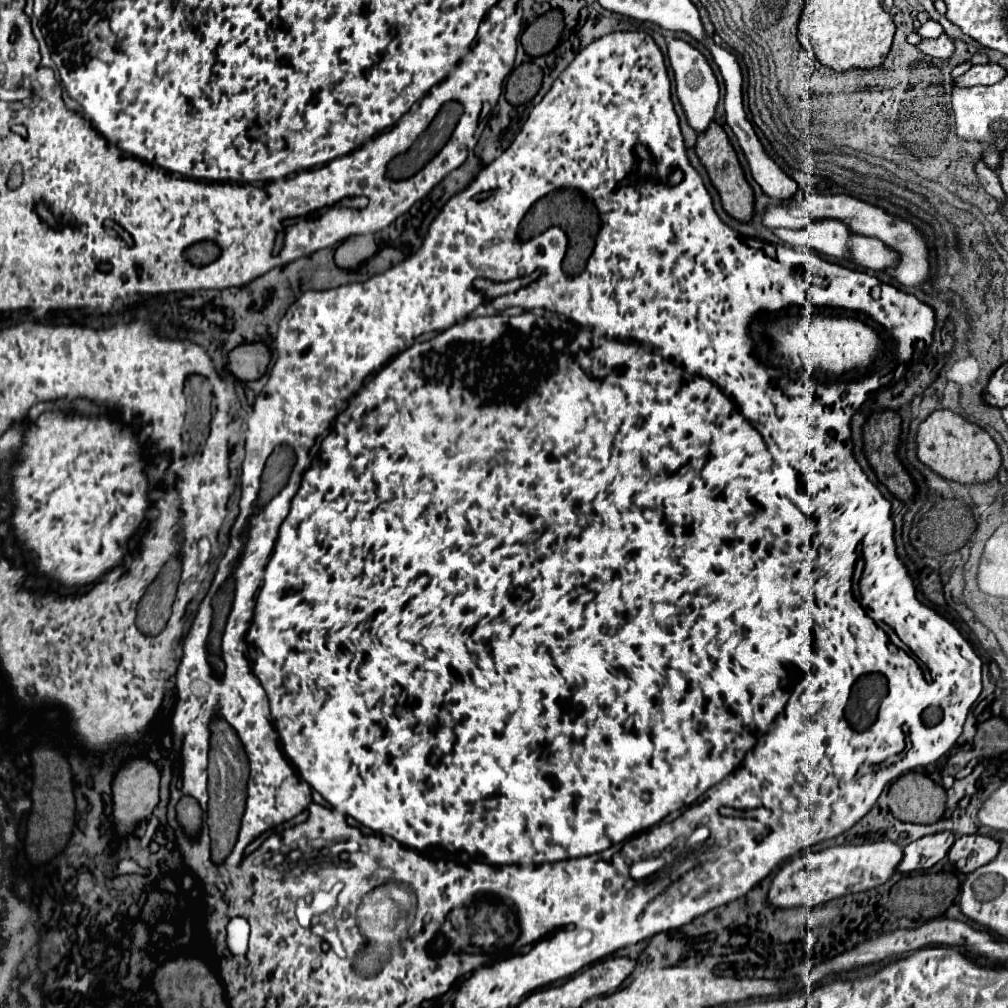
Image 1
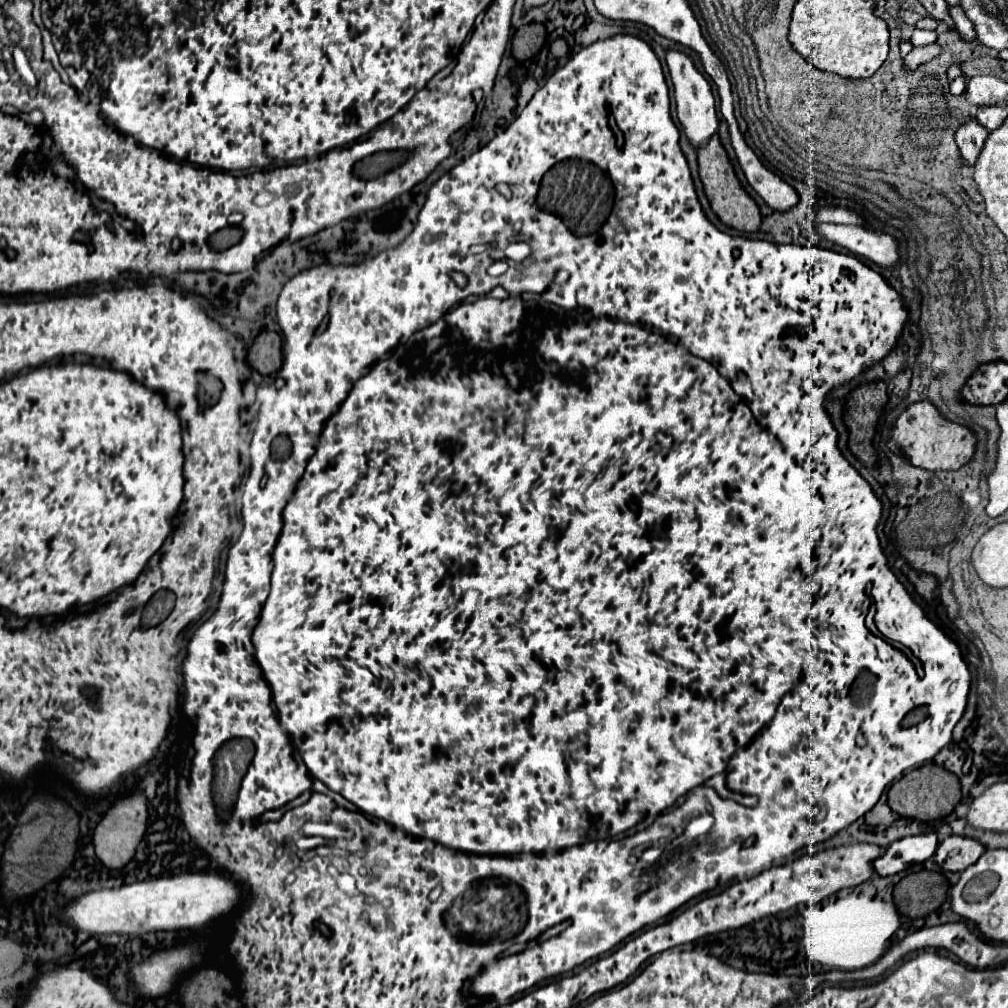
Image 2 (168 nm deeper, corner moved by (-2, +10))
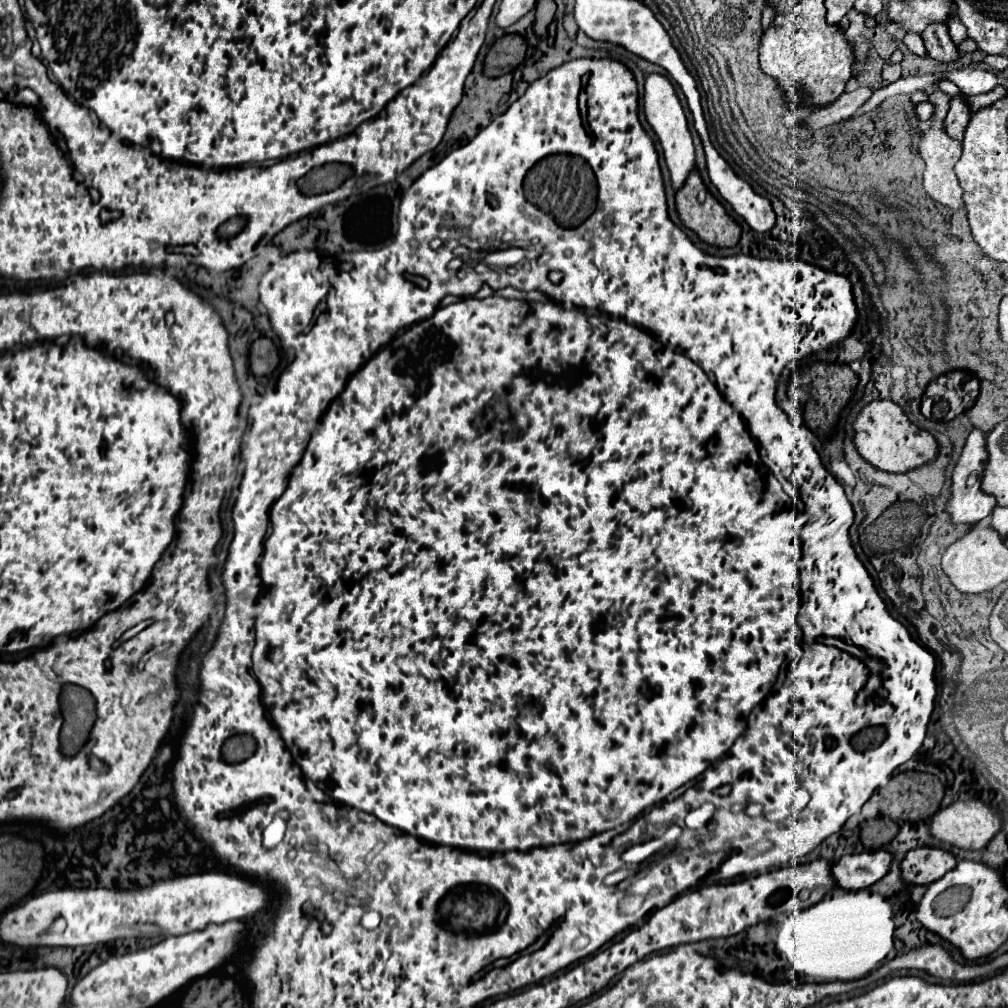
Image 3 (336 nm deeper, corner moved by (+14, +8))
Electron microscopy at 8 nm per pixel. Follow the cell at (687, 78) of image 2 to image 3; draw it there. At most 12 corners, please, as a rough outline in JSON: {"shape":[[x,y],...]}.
{"shape":[[646,76],[644,114],[674,190],[694,168],[684,106],[668,76]]}

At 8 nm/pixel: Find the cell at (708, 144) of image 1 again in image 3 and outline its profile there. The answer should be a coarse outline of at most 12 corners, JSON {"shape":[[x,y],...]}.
{"shape":[[698,168],[676,192],[682,222],[704,242],[736,246],[740,224]]}

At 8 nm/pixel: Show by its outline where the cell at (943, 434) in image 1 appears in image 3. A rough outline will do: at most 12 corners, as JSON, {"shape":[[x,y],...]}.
{"shape":[[892,400],[854,422],[864,460],[908,472],[940,456],[936,438]]}

